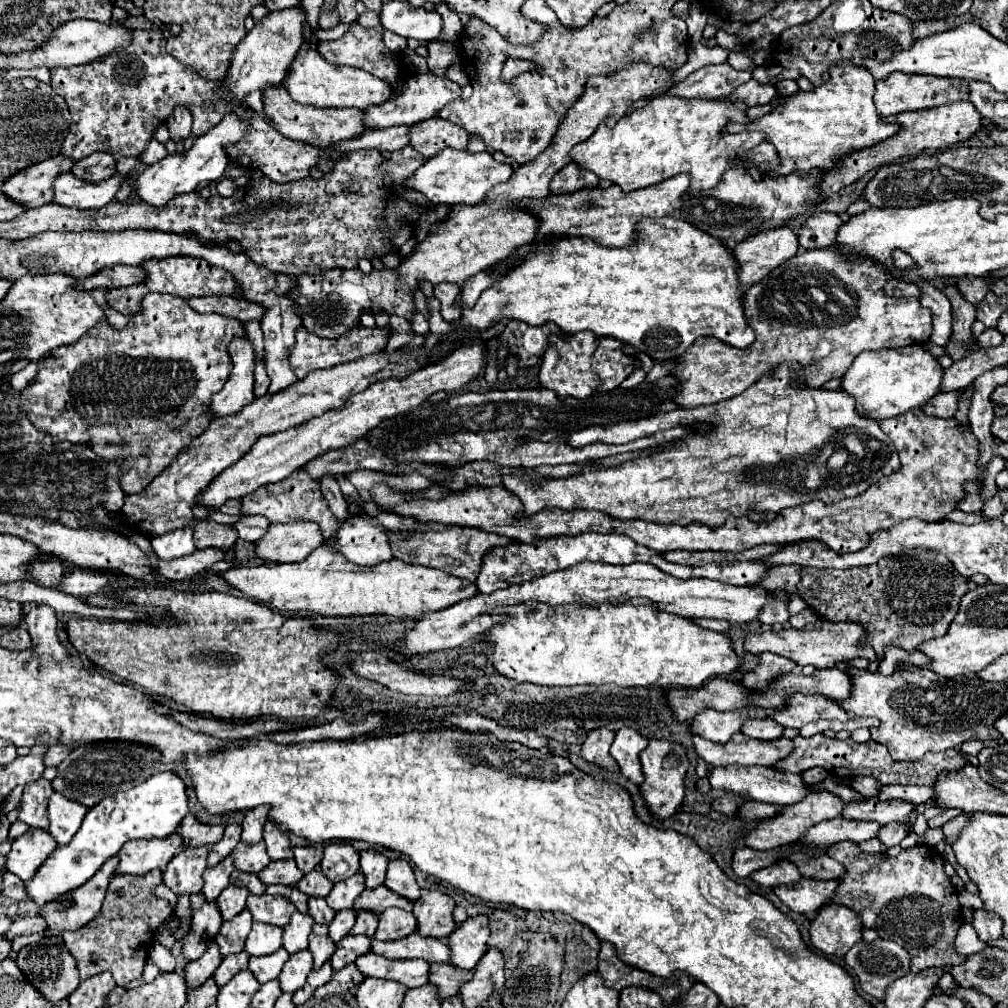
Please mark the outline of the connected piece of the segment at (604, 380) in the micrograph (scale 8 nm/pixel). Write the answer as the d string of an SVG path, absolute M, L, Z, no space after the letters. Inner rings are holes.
M589 332L567 338L553 334L549 336L549 348L541 358L539 384L553 390L559 398L589 398L597 392L615 390L633 372L633 356L623 354L621 348L623 342L617 342L615 338L597 338Z

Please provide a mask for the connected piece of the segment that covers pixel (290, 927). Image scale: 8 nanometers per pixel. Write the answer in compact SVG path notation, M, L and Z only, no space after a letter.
M295 912L289 920L289 924L283 928L283 948L289 954L305 950L307 938L311 934L311 926L313 926L313 918L309 914Z

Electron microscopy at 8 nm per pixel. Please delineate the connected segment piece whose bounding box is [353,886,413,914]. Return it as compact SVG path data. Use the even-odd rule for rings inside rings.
M377 886L375 890L363 890L361 896L357 898L353 910L359 912L359 910L369 910L369 912L375 912L375 914L381 914L383 910L391 908L391 906L397 906L397 908L403 908L403 910L413 910L413 904L405 898L401 898L399 894L391 892L389 888L385 886Z

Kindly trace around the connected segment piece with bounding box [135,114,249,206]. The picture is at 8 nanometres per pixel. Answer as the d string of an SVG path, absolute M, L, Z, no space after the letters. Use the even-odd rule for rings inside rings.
M227 114L221 120L221 124L211 128L207 134L199 136L193 142L191 150L183 154L169 154L157 164L147 166L145 172L141 172L139 178L135 180L135 196L141 202L147 202L149 206L165 206L177 194L195 192L195 188L205 182L217 182L223 176L223 170L227 168L227 162L229 162L223 146L227 142L237 142L239 138L243 138L247 134L247 128L249 128L247 120L239 120L235 114Z

